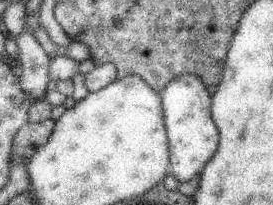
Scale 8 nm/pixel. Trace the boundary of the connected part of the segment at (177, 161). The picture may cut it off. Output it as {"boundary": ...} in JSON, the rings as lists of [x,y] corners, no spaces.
{"boundary":[[[189,74],[175,79],[165,89],[163,101],[165,102],[167,129],[171,140],[171,171],[178,181],[185,183],[195,179],[195,175],[203,173],[207,163],[219,151],[221,131],[213,119],[213,97],[209,85],[199,75]]]}

